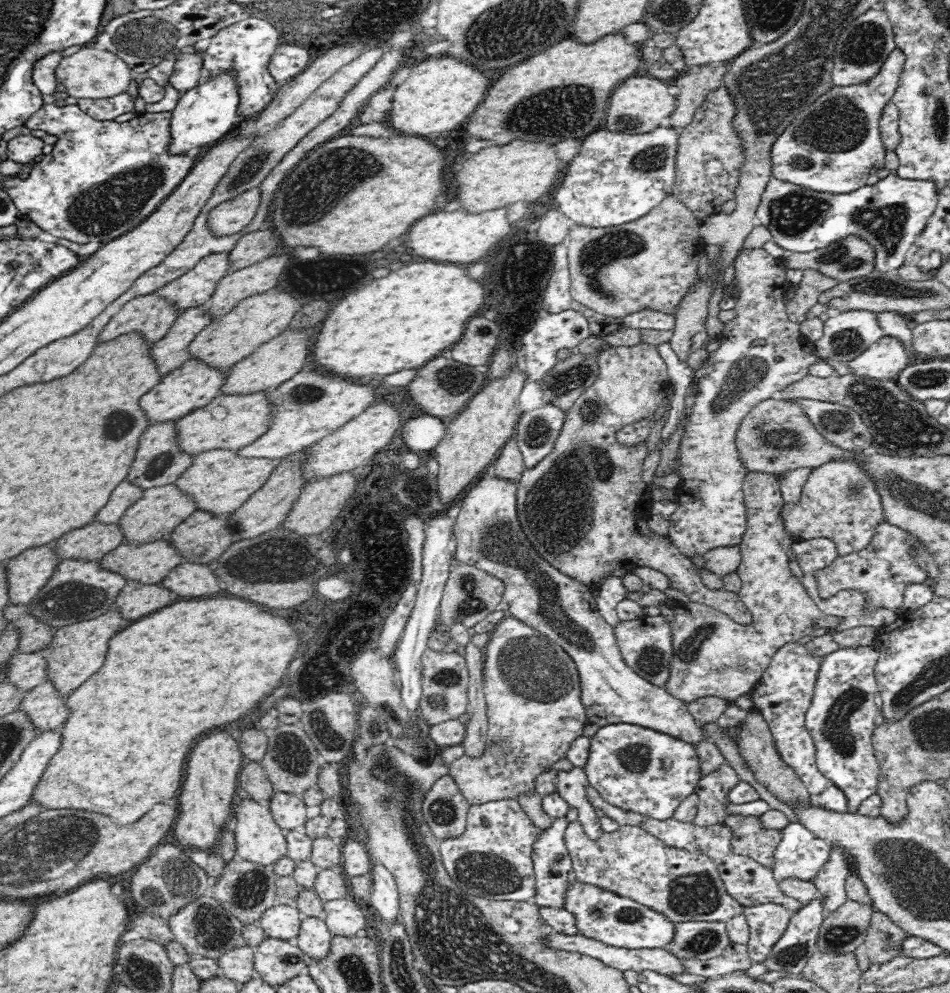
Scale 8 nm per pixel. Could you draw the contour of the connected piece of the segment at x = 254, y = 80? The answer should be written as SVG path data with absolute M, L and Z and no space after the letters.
M249 16L235 22L212 36L206 50L200 53L201 82L212 82L222 77L231 78L238 95L237 116L241 120L258 116L272 102L279 89L279 84L267 69L268 61L278 46L278 31L266 19Z

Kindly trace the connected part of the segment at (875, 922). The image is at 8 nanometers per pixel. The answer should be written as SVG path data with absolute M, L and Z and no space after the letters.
M876 910L862 949L871 964L884 966L904 955L904 944L908 938L908 931L888 914Z

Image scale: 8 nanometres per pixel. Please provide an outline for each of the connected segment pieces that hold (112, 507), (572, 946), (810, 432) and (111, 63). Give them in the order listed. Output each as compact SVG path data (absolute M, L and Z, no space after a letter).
M128 480L122 481L122 484L118 484L118 488L114 490L108 506L104 506L98 512L96 519L109 523L118 522L124 512L144 496L144 492L144 487L133 484Z
M557 933L551 940L555 947L588 954L618 970L653 970L660 974L682 972L679 959L662 949L626 949L610 946L599 939L584 935L568 936Z
M777 397L760 402L742 419L735 434L735 443L739 460L749 472L773 475L802 466L818 468L832 457L854 453L837 448L826 441L800 404L782 401Z
M96 45L84 46L71 56L63 57L56 72L65 91L77 99L114 98L126 94L134 82L132 67L120 55Z

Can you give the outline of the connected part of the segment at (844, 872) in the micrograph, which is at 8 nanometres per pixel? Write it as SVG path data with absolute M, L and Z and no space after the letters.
M829 844L828 858L813 879L820 893L828 893L827 912L836 910L847 899L845 883L854 874L854 860L846 846Z

